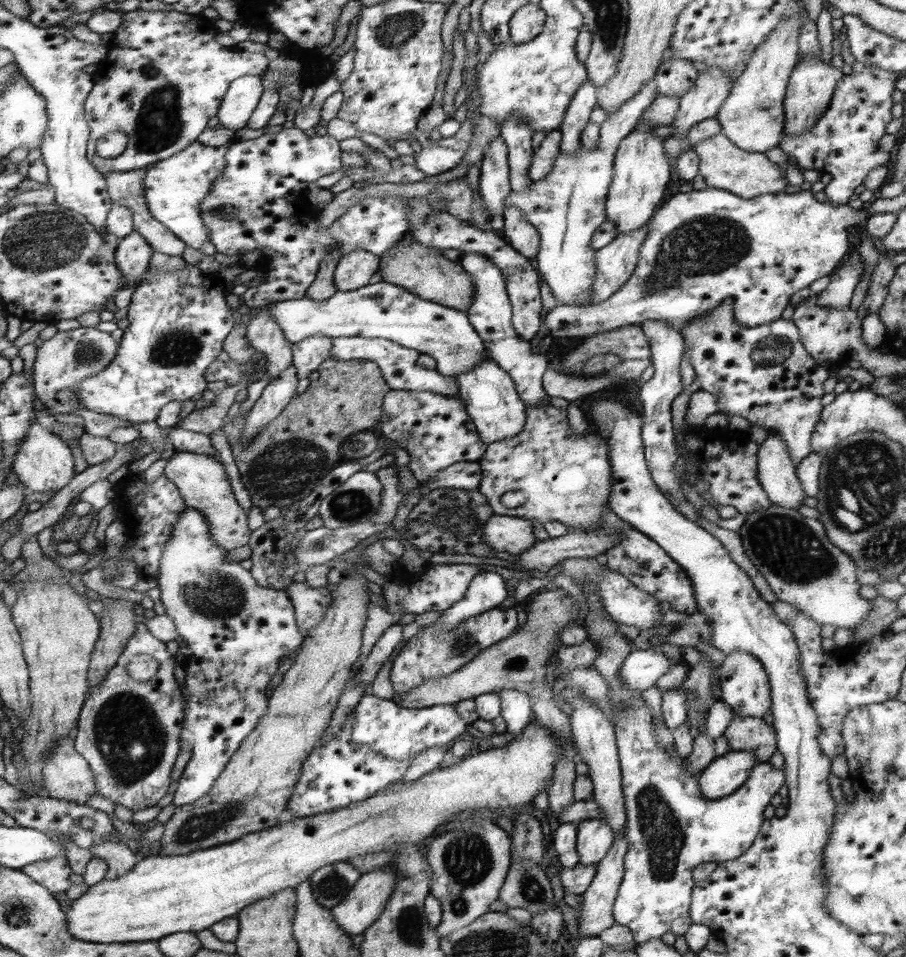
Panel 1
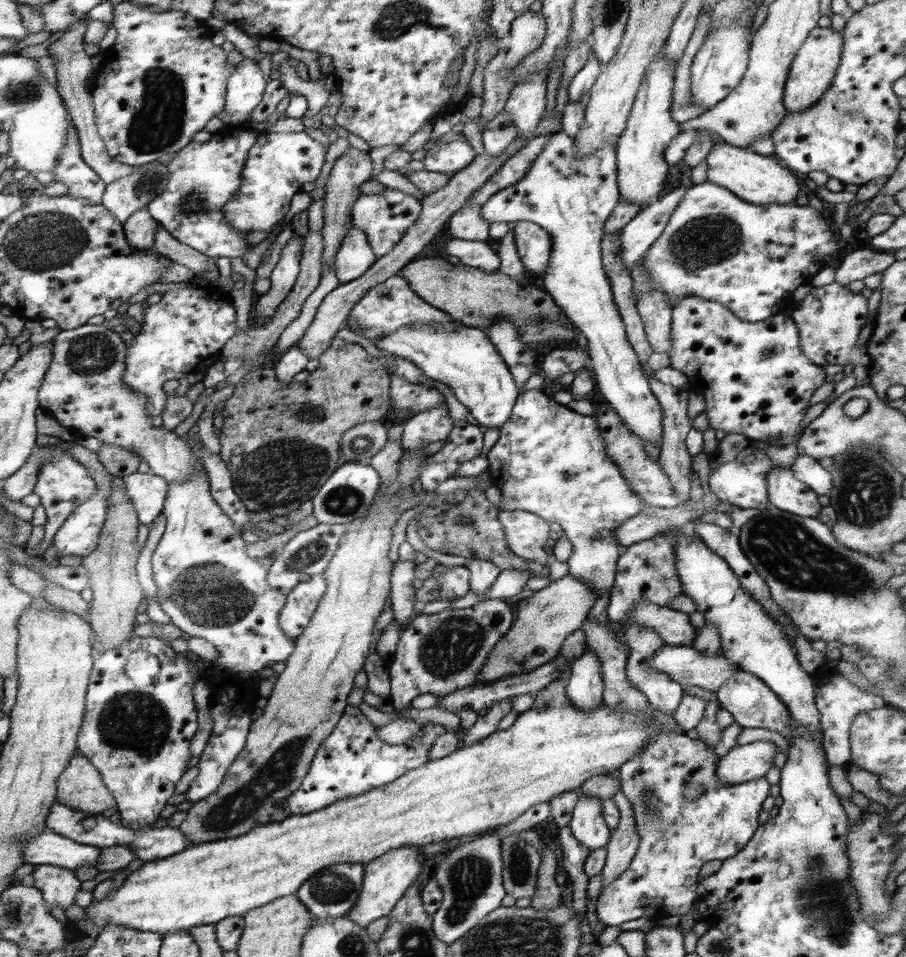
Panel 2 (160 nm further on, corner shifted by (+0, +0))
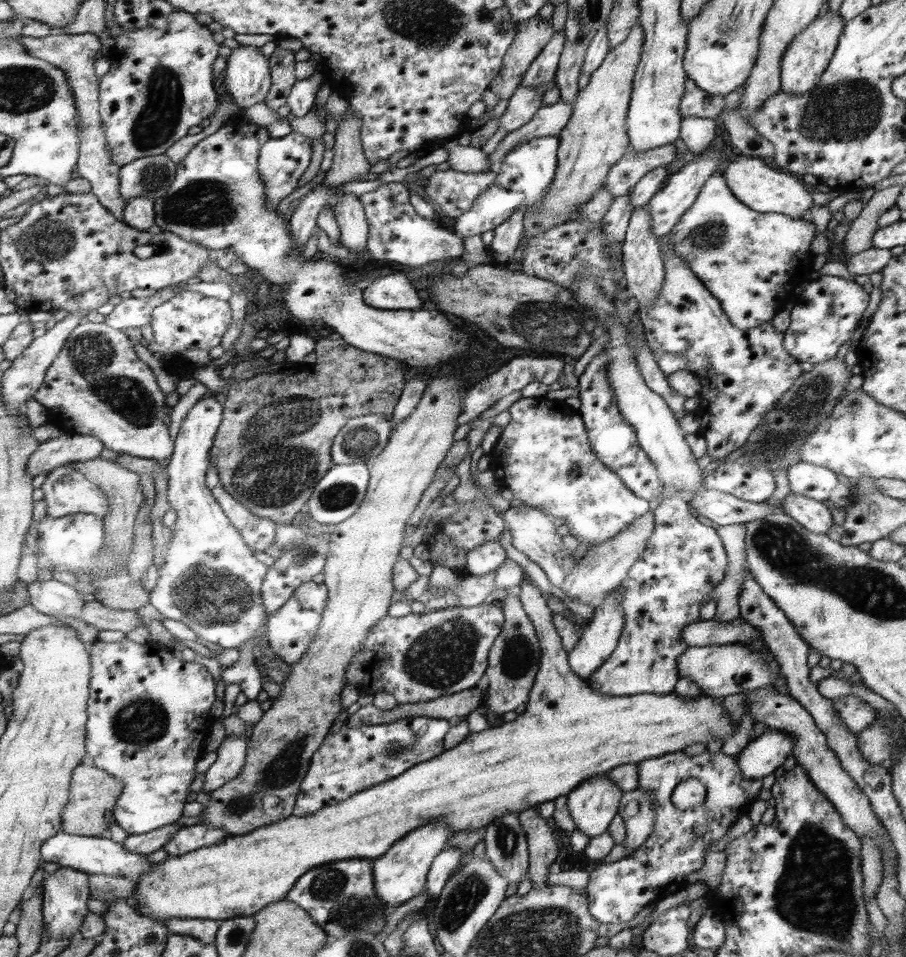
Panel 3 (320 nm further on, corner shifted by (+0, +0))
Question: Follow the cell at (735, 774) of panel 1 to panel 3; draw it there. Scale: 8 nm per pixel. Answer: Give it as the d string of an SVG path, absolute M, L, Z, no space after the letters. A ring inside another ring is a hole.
M766 729L760 737L750 741L746 748L742 749L742 752L737 756L737 763L744 778L748 780L763 779L768 774L773 774L779 766L786 762L787 757L792 755L793 740L786 736L786 732Z

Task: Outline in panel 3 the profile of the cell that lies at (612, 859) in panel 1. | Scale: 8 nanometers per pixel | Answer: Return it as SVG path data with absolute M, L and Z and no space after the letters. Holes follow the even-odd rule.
M642 790L623 792L618 814L623 818L626 827L624 848L636 850L652 832L657 810L652 805L652 798Z

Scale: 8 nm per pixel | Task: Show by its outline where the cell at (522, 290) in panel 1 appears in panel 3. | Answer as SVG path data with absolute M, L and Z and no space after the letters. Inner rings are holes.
M518 210L510 216L509 220L493 230L495 236L489 246L494 252L502 257L506 254L508 258L517 254L518 244L520 244L524 232L523 218L524 212Z

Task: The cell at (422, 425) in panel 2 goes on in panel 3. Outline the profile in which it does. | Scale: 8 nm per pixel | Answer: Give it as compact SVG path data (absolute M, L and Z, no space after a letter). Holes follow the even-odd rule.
M523 355L510 359L505 365L500 366L499 369L489 374L487 377L480 379L471 389L461 398L462 410L458 415L458 424L466 424L471 422L473 418L477 418L486 412L488 408L494 406L501 398L522 390L529 382L543 382L550 385L557 380L563 378L563 367L565 362L558 357L530 357L530 355Z

